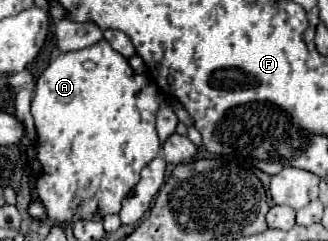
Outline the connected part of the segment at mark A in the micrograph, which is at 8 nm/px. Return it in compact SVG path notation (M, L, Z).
M107 40L77 52L59 54L51 60L47 70L37 78L31 114L39 138L37 158L43 166L37 194L53 222L75 224L79 220L103 220L109 214L119 214L123 200L133 194L141 170L159 156L161 142L155 132L155 114L161 102L163 94L159 88L145 74L135 74L127 58L115 52Z

